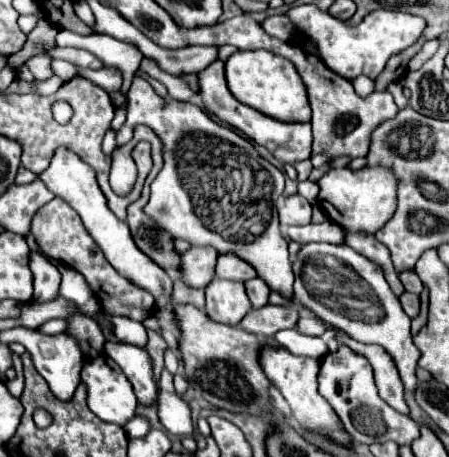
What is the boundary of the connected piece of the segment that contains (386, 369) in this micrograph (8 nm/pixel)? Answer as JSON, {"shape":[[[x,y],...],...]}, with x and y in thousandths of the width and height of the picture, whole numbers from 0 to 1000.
{"shape":[[[748,726],[748,740],[766,753],[780,753],[784,761],[793,761],[797,770],[811,770],[811,779],[820,779],[820,792],[833,805],[833,823],[837,823],[837,845],[846,867],[886,902],[895,906],[913,906],[913,893],[900,880],[900,840],[886,823],[882,801],[873,796],[873,783],[837,757],[815,757],[815,753],[793,753],[793,744],[775,744],[775,735],[766,735],[766,726]]]}

